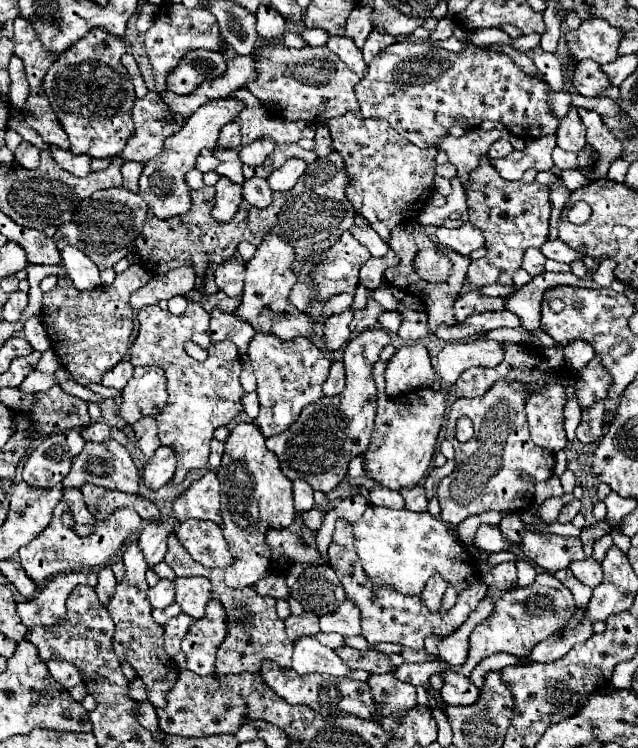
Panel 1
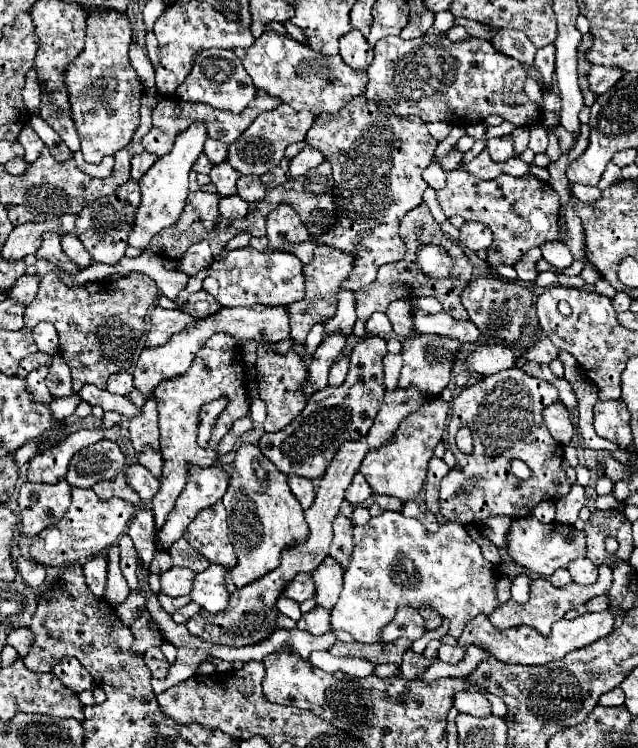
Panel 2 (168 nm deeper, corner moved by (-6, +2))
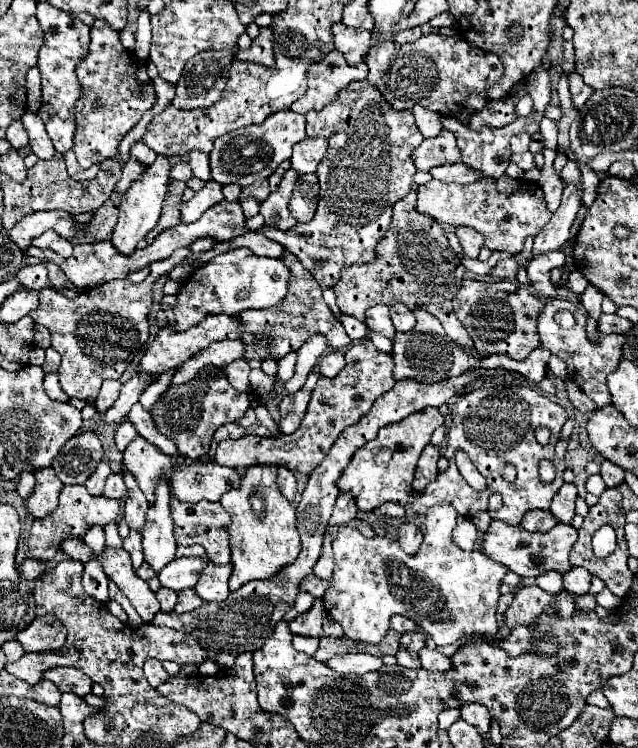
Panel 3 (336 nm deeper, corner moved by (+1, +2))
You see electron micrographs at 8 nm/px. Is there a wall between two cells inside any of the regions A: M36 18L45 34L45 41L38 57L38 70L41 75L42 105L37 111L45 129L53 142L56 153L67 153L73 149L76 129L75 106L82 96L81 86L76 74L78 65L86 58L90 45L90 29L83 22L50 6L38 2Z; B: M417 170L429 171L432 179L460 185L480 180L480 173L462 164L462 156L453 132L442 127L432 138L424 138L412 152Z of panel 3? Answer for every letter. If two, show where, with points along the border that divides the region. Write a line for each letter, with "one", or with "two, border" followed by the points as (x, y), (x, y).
A: one
B: two, border (461, 162), (443, 163), (427, 170)

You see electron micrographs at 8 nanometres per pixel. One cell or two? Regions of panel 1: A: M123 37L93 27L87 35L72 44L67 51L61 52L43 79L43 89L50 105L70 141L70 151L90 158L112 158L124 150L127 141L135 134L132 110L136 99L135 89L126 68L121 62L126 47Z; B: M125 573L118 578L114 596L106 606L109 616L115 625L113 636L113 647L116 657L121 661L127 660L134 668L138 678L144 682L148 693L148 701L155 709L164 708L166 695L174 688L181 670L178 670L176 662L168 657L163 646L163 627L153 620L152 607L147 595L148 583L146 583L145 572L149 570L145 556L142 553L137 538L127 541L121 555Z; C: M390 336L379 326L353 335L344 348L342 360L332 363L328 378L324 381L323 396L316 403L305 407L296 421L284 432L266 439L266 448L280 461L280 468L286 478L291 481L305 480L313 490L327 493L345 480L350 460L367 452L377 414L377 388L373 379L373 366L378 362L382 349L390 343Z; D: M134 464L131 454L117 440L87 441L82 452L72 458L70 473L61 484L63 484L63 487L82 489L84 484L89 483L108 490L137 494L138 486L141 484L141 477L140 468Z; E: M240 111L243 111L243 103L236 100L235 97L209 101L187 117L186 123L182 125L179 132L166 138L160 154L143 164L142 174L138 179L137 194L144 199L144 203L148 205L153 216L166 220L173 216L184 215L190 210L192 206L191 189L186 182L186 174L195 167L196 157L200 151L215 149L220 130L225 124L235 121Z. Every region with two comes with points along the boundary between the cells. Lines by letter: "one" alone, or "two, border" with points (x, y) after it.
A: one
B: one
C: two, border (341, 361), (344, 367), (343, 390), (337, 395), (323, 395)
D: one
E: one

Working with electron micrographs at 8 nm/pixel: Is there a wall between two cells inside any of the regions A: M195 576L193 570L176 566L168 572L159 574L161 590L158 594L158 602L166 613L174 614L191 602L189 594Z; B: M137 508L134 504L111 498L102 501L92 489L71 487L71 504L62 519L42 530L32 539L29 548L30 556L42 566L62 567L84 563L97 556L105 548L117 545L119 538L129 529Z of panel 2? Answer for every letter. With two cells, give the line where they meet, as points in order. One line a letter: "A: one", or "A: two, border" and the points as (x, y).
A: two, border (160, 593), (165, 593), (171, 597), (188, 595)
B: one

